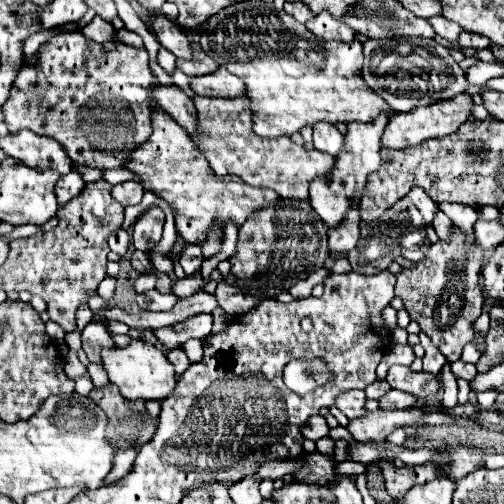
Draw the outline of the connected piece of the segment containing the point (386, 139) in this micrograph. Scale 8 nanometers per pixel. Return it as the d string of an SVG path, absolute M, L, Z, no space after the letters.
M457 94L449 100L435 102L425 108L411 108L409 112L399 112L397 116L391 116L383 136L381 136L381 146L383 148L407 148L407 146L417 146L429 138L441 138L453 134L467 118L469 118L469 108L471 108L471 96Z

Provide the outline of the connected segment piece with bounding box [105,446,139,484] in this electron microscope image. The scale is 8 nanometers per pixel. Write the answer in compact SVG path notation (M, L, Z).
M129 446L129 448L119 448L115 452L115 460L113 460L113 468L109 472L109 476L105 478L105 484L113 484L117 480L121 480L131 468L133 468L133 462L135 462L135 456L137 456L137 446Z

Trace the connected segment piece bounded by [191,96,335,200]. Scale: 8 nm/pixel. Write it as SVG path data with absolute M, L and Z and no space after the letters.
M195 96L193 104L197 110L197 134L191 134L191 142L207 158L209 166L213 168L213 172L217 176L227 176L227 174L239 176L249 186L265 186L265 188L275 190L285 200L297 200L297 194L307 194L309 180L313 180L313 176L323 176L335 164L335 156L297 146L289 136L281 136L281 138L257 136L251 128L253 112L249 112L249 100L245 100L245 98Z

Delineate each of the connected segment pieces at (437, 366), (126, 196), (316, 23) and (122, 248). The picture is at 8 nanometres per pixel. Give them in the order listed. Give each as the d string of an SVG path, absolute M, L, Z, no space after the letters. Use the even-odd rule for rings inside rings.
M425 332L419 334L421 344L425 348L425 356L423 356L423 370L425 372L437 372L441 370L441 366L445 364L445 356L437 350L437 346L433 342L429 342L429 336L425 336Z
M123 182L123 184L117 184L117 186L113 186L113 198L123 206L123 208L127 208L127 206L135 206L135 204L139 204L141 202L141 198L143 198L143 188L141 188L141 184L137 184L137 182Z
M321 12L317 14L313 20L309 20L307 30L323 40L341 40L341 42L349 42L355 38L355 32L345 26L341 20L335 20L333 16L329 16L329 12Z
M117 230L115 234L109 236L108 245L111 251L123 256L129 248L129 234L123 230Z

